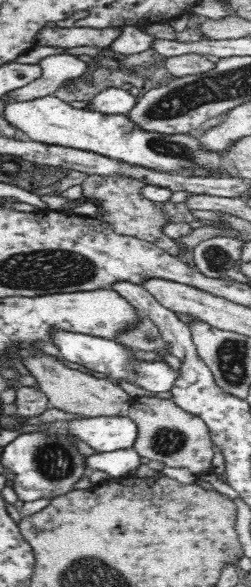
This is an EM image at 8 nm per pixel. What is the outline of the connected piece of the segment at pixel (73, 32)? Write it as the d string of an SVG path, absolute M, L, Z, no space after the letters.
M44 27L40 29L36 37L35 45L51 45L64 48L82 47L89 45L94 47L110 47L116 37L120 37L122 28L94 29L90 27Z

